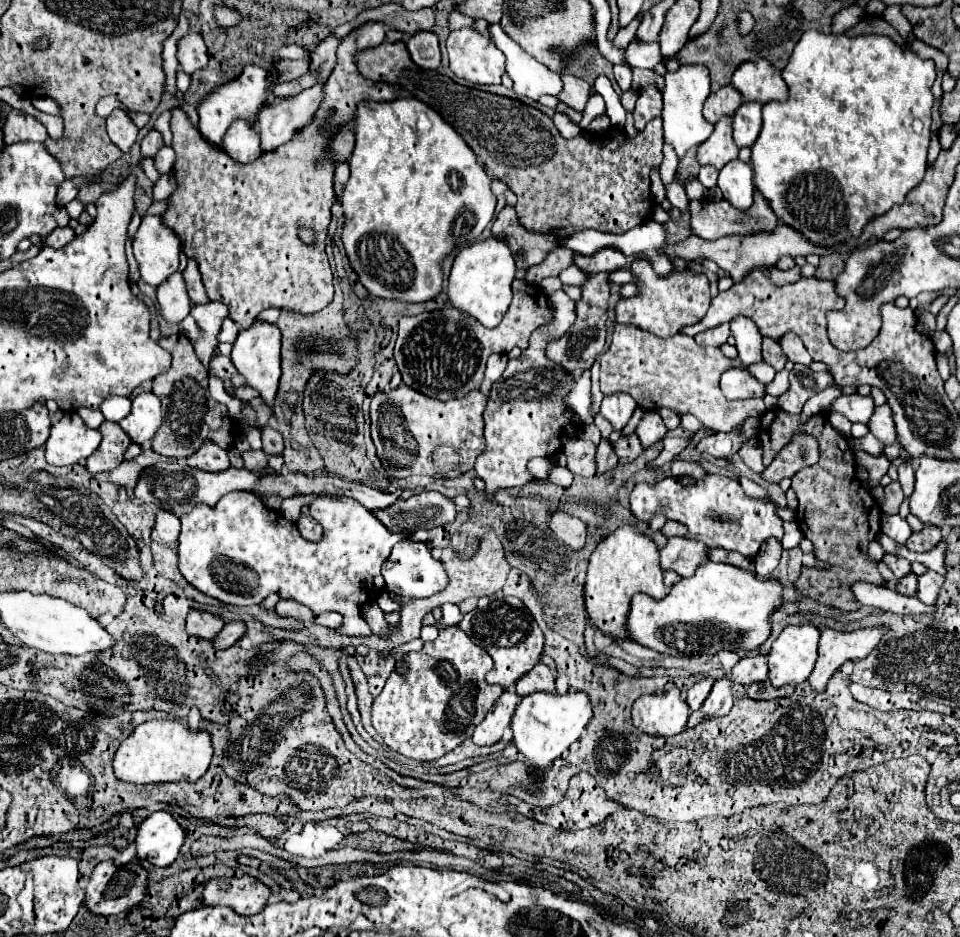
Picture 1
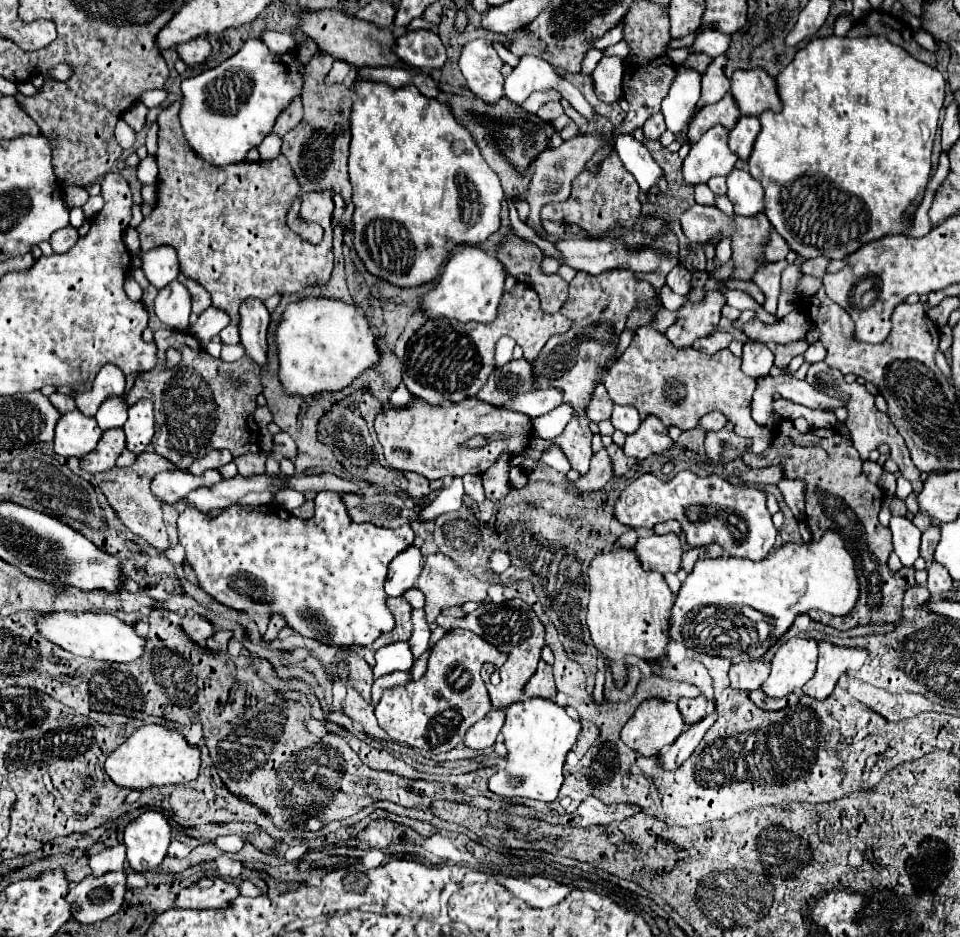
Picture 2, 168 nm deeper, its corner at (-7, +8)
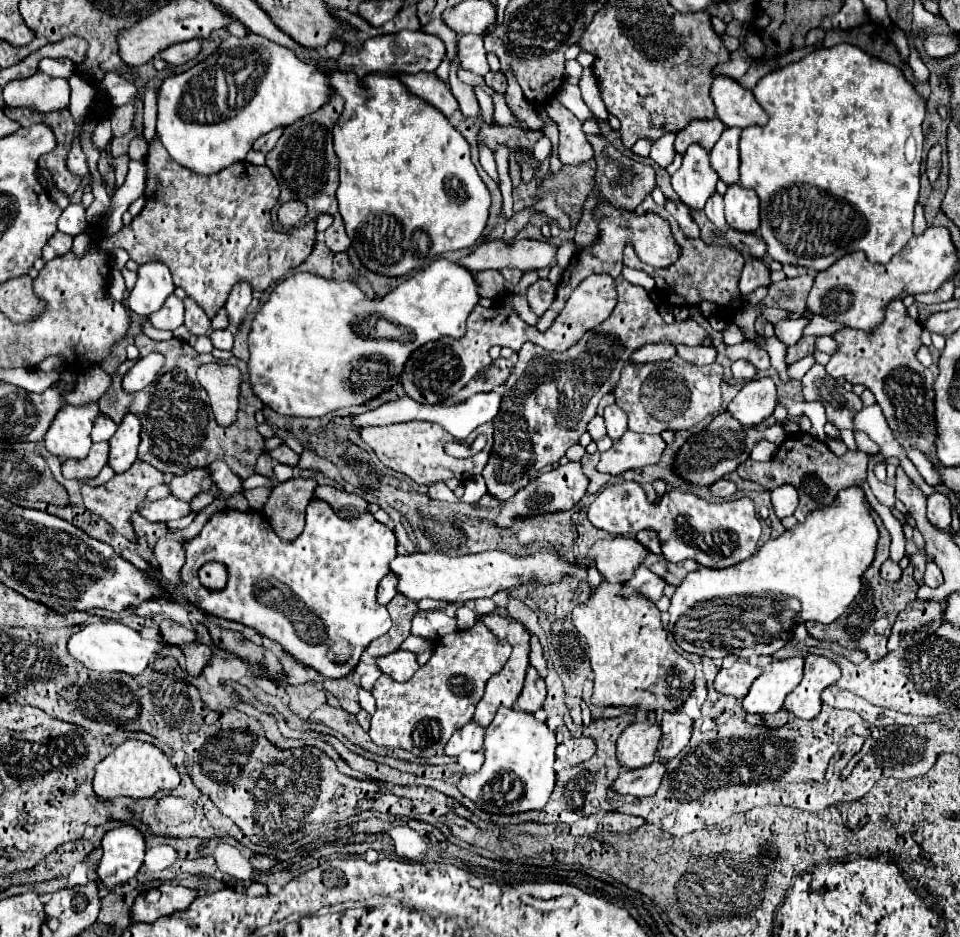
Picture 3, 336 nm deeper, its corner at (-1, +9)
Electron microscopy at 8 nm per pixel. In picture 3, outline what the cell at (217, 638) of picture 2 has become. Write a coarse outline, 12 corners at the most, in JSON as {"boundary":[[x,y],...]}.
{"boundary":[[193,642],[183,646],[185,672],[199,676],[211,648]]}

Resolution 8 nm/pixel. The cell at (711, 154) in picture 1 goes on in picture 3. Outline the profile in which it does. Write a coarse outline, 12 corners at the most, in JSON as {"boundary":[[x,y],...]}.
{"boundary":[[689,146],[671,176],[673,190],[691,210],[715,194],[709,154]]}

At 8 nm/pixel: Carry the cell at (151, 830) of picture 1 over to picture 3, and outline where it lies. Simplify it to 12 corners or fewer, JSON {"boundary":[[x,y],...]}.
{"boundary":[[133,826],[101,840],[97,882],[109,892],[133,878],[145,858]]}

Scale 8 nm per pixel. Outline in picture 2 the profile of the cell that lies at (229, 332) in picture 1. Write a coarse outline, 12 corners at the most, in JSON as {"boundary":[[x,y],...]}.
{"boundary":[[229,323],[219,335],[223,343],[239,343],[239,327]]}

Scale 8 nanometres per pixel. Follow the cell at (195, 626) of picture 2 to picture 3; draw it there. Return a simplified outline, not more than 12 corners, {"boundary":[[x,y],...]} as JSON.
{"boundary":[[173,620],[159,624],[165,644],[191,644],[195,632]]}

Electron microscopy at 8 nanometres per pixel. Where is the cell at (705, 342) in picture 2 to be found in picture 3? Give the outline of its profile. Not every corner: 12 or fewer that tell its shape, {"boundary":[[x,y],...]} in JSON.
{"boundary":[[679,344],[677,356],[697,366],[715,362],[717,350]]}

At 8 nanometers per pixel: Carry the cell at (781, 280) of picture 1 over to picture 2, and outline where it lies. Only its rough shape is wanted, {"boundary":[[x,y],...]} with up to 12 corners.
{"boundary":[[695,203],[681,215],[685,237],[729,237],[731,279],[751,281],[767,265],[763,247],[775,231],[765,211],[729,217]]}

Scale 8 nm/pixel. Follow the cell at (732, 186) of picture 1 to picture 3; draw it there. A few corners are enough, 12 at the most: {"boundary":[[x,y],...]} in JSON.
{"boundary":[[739,184],[725,194],[725,218],[733,230],[759,228],[759,198]]}

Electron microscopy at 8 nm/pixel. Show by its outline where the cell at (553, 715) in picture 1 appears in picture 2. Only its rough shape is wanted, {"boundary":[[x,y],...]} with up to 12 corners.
{"boundary":[[551,699],[507,707],[489,789],[553,801],[581,721]]}

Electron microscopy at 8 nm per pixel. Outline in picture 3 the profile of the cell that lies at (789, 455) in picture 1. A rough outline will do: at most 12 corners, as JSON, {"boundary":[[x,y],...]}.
{"boundary":[[719,480],[711,488],[717,498],[731,496],[737,486],[731,480]]}

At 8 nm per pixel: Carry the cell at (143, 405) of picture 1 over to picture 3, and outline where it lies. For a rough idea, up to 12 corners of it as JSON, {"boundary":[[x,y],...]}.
{"boundary":[[127,414],[113,438],[107,464],[123,474],[137,460],[139,418]]}

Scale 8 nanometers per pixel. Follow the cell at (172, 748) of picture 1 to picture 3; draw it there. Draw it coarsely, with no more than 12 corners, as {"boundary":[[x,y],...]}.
{"boundary":[[125,740],[95,768],[101,800],[153,798],[181,782],[153,744]]}

